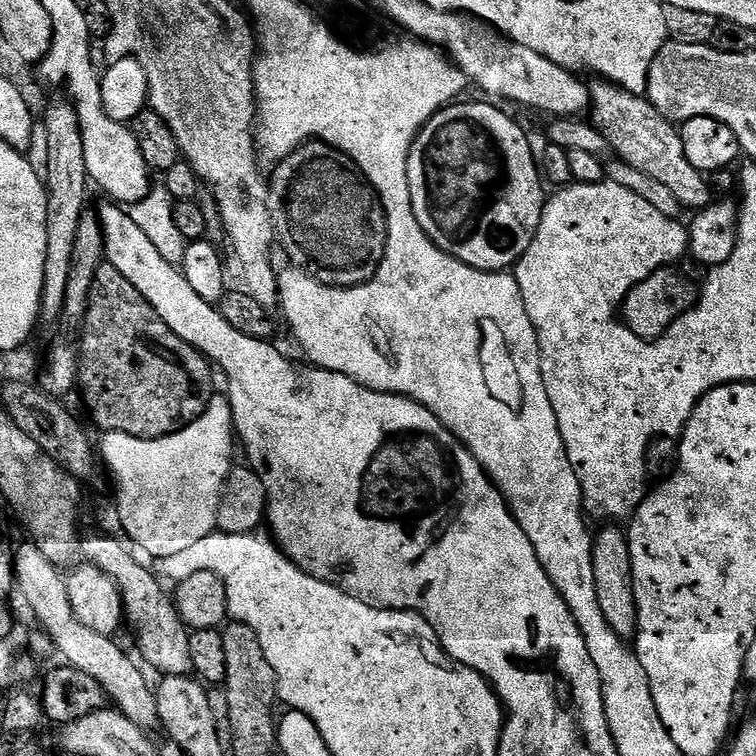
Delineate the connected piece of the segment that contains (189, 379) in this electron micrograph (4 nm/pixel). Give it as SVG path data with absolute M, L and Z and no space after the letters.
M105 262L94 274L88 313L80 337L80 379L88 412L101 433L121 432L157 440L190 426L212 401L212 368L207 356L190 346Z

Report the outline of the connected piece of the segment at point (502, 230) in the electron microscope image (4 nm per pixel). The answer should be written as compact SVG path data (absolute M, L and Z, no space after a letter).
M453 102L446 108L441 108L424 123L424 129L416 136L412 149L408 155L408 181L410 182L410 198L412 209L416 220L426 230L426 234L434 243L452 255L455 260L462 261L466 266L477 268L483 272L502 272L511 269L520 260L531 240L538 230L539 220L542 218L543 208L546 201L546 185L540 178L538 162L530 154L530 144L527 141L527 134L523 127L516 125L506 113L495 103L492 104L460 104L464 102Z

